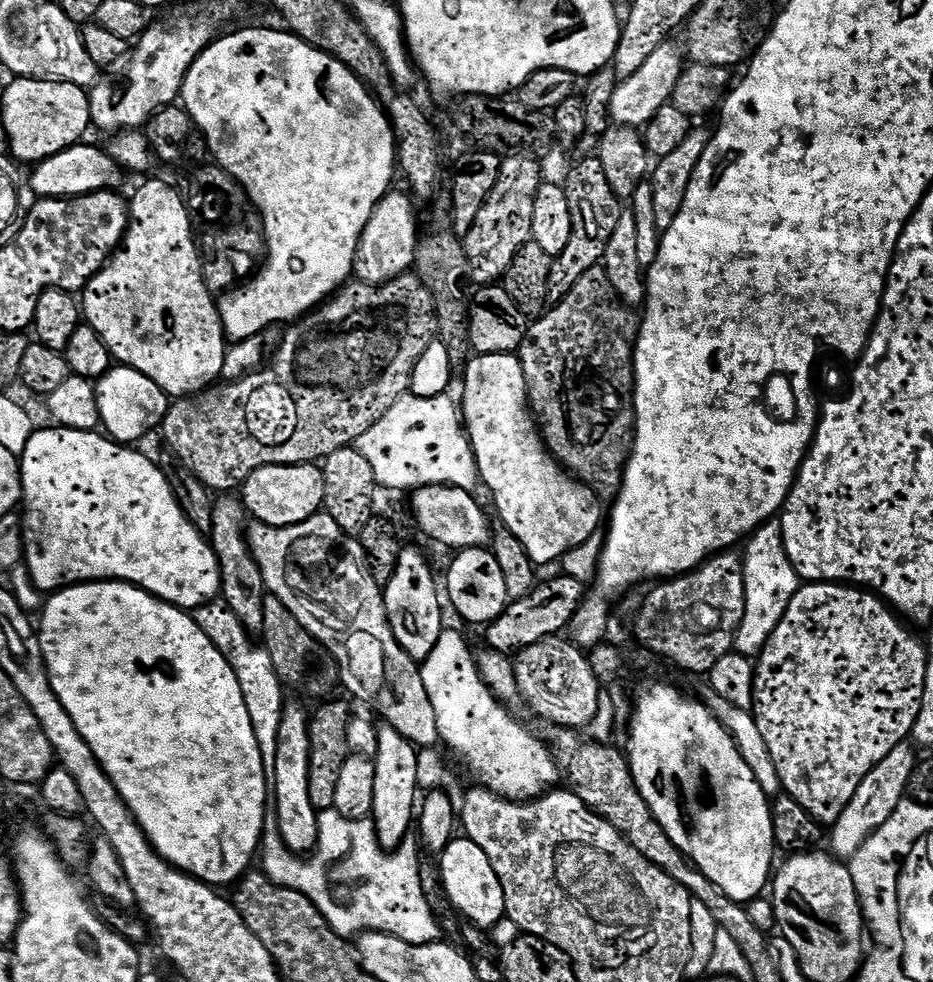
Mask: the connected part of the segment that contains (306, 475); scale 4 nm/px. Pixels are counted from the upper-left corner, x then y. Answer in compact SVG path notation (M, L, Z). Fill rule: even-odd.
M315 463L262 466L250 474L242 485L242 499L253 521L285 528L312 520L324 507L324 474Z

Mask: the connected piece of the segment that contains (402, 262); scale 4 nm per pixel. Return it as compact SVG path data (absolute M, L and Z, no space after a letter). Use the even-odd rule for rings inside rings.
M389 191L388 195L378 202L358 242L352 271L361 284L385 284L405 275L416 263L418 231L416 232L416 212L411 204L413 201L407 195L404 197L396 191Z

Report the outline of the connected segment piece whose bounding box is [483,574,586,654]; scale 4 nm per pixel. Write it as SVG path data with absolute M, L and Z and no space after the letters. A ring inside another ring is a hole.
M563 574L553 581L537 583L536 588L526 598L511 601L504 613L494 618L491 624L483 629L484 644L495 652L515 654L526 646L534 646L534 642L548 640L552 636L560 636L571 625L578 606L584 600L586 586L583 581Z

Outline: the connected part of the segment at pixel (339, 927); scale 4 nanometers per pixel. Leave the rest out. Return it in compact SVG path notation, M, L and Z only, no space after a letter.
M223 602L204 604L194 612L198 626L214 646L230 662L234 674L238 678L238 686L242 686L242 698L246 698L246 710L250 710L250 722L254 726L254 734L258 738L258 750L262 750L262 762L266 770L266 806L264 807L264 836L260 839L258 864L265 876L275 884L290 890L298 890L326 918L326 922L345 938L356 938L366 932L385 932L391 936L402 938L407 944L435 944L441 939L439 922L431 913L423 895L419 866L422 861L419 843L412 838L405 840L395 850L386 851L378 842L376 824L369 818L366 820L347 820L335 810L321 811L317 818L317 842L314 851L308 855L300 855L291 851L278 826L277 799L275 797L274 762L278 742L278 726L282 722L282 714L286 703L286 689L280 683L280 675L274 670L274 662L270 662L270 654L242 626L238 614L230 610Z

